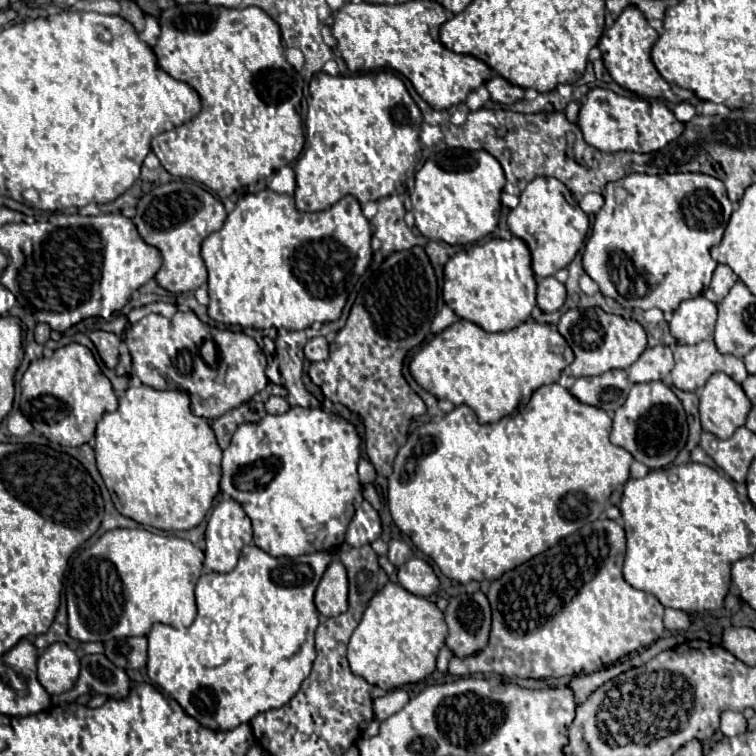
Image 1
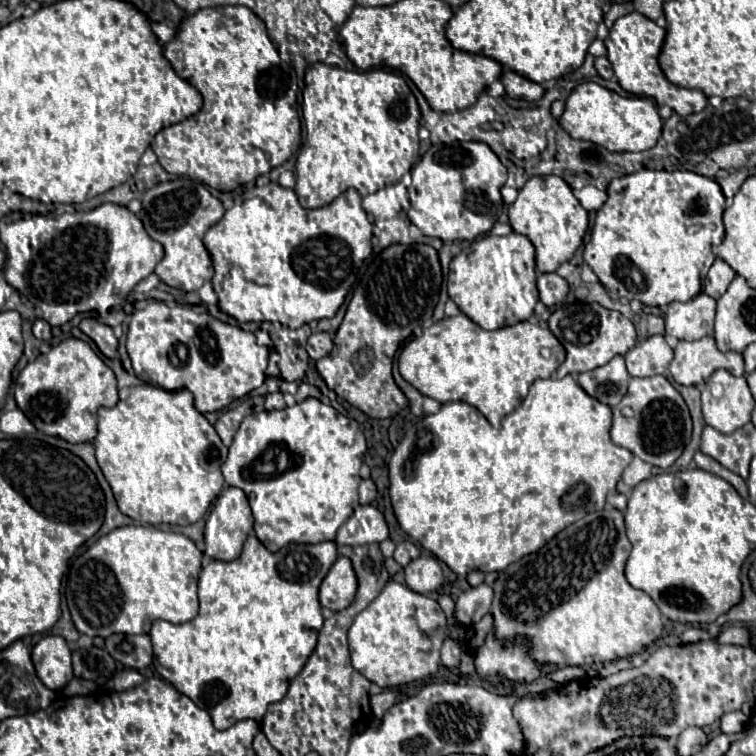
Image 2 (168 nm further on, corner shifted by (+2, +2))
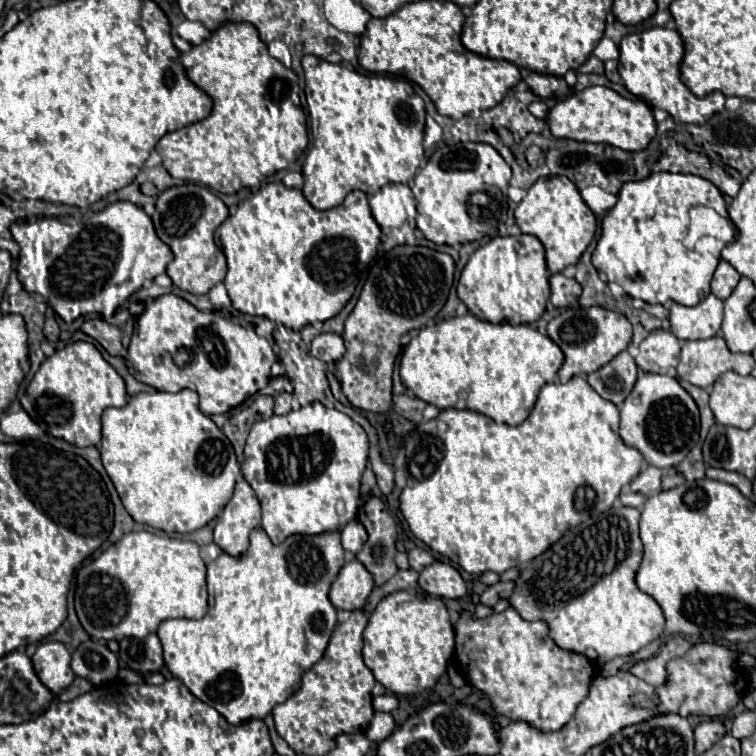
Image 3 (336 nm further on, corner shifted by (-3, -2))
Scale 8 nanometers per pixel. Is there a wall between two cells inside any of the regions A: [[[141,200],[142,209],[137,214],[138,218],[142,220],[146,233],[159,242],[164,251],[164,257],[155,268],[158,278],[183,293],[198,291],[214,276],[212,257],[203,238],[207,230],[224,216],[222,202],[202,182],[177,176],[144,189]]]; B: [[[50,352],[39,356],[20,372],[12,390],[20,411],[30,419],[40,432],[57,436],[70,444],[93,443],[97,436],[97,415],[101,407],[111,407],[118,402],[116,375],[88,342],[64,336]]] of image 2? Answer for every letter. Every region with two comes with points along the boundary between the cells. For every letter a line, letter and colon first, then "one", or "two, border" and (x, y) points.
A: one
B: one

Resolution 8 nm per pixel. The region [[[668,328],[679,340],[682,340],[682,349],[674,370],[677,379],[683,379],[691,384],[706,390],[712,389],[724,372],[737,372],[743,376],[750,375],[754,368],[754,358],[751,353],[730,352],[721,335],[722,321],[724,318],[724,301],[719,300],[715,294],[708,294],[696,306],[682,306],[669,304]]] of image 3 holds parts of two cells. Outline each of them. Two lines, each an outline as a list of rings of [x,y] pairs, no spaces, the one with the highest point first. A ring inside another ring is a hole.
[[[708,294],[696,306],[669,304],[668,328],[679,340],[706,340],[721,334],[724,318],[724,301]]]
[[[721,334],[706,338],[706,340],[689,340],[682,343],[679,364],[674,370],[677,379],[683,379],[706,390],[712,389],[724,372],[737,372],[743,376],[750,375],[754,368],[754,358],[751,353],[730,352]]]

